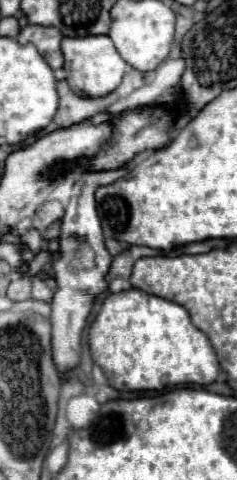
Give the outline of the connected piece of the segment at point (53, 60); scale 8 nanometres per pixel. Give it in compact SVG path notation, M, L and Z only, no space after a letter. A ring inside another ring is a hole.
M27 24L21 34L17 36L19 44L35 44L35 48L39 50L39 54L45 58L45 62L57 70L63 66L63 54L61 54L61 48L59 48L59 42L61 42L63 34L59 32L59 28L43 28L43 26L33 26L33 24Z

